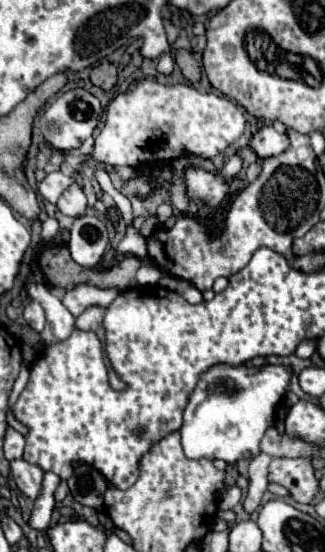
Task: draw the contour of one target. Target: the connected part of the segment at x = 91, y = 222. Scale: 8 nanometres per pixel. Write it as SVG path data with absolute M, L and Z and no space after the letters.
M82 215L74 221L70 229L68 249L72 259L80 267L94 267L108 245L108 231L106 225L94 215Z

